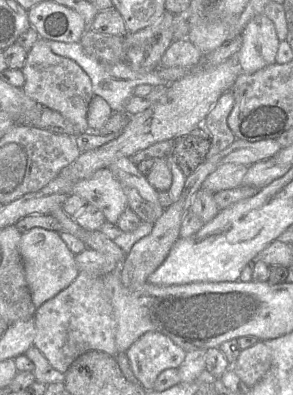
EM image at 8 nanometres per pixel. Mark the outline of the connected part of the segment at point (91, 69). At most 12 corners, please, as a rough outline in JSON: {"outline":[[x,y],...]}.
{"outline":[[49,41],[51,51],[75,61],[94,96],[125,112],[141,84],[168,86],[156,70],[133,71],[89,56],[80,42]]}

